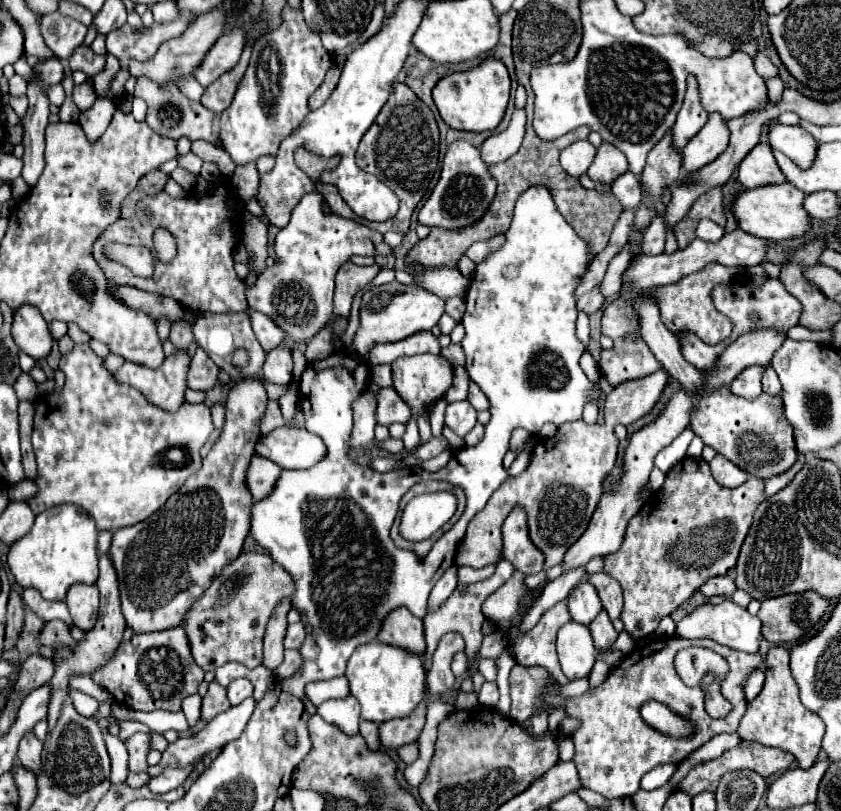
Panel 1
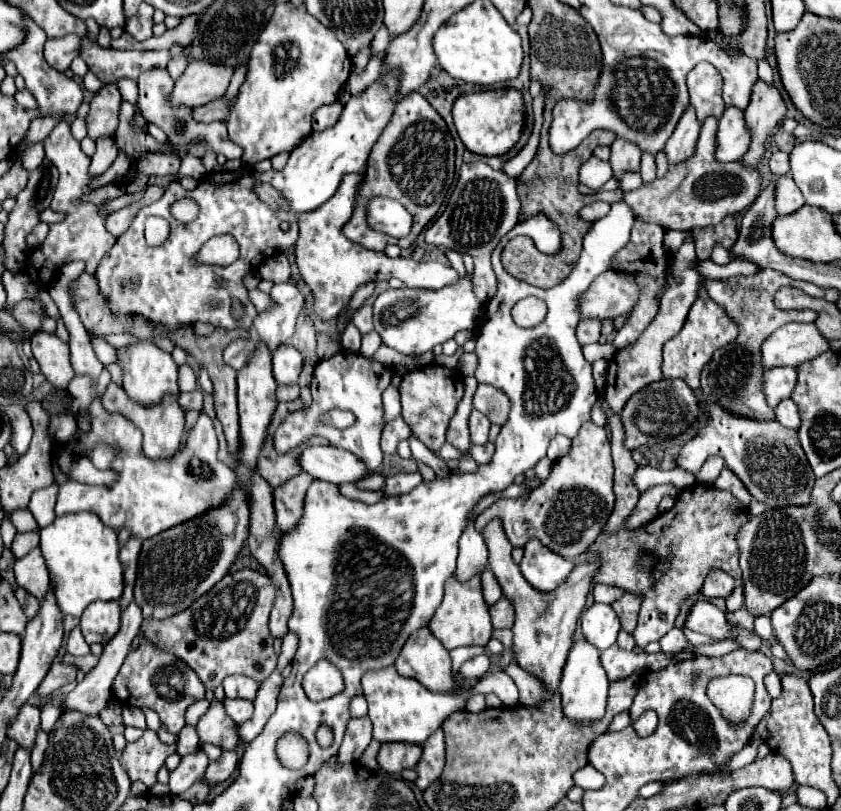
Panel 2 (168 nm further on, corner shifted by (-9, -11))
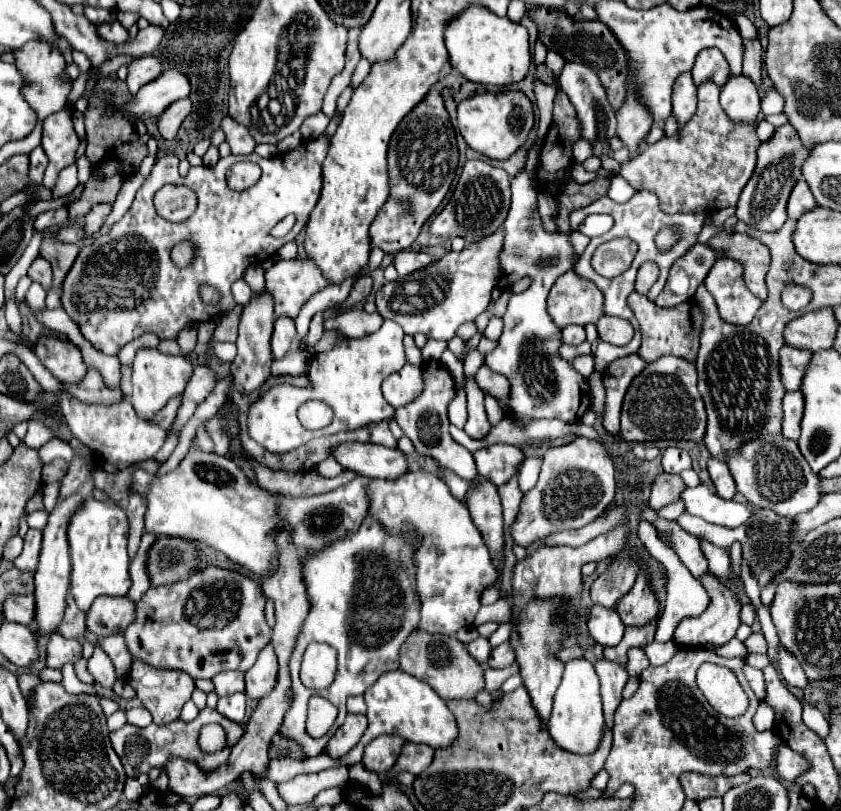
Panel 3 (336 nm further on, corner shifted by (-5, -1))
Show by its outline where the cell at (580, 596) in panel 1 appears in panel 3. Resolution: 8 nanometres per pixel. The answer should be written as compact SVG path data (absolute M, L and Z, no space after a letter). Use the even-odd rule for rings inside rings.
M595 605L589 615L589 633L603 647L615 647L625 633L625 625L615 609Z

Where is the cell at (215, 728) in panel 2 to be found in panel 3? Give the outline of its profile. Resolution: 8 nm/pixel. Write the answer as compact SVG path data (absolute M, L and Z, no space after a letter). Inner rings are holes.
M205 707L203 711L199 711L197 719L193 719L193 721L189 721L189 723L185 723L185 721L181 721L181 719L175 719L175 721L169 723L169 725L155 725L155 723L151 723L151 725L147 725L147 727L143 727L143 729L127 723L127 725L123 725L121 729L113 731L113 733L109 735L109 739L111 739L111 745L113 745L113 749L117 751L119 759L123 761L125 773L127 773L129 777L137 777L139 773L147 773L147 771L153 769L153 767L163 769L165 763L167 763L171 757L181 757L181 759L185 759L185 761L195 763L197 767L201 767L201 769L205 769L205 771L213 771L213 769L217 769L217 767L221 767L221 765L227 763L229 749L237 743L237 739L239 739L241 735L243 735L243 727L241 727L239 723L233 723L233 721L225 719L223 715L217 713L217 709ZM207 723L219 723L219 725L225 729L225 733L227 733L227 747L225 747L223 751L219 751L219 753L213 753L213 755L203 753L203 751L199 749L199 745L197 745L199 731L201 731L201 727L207 725Z

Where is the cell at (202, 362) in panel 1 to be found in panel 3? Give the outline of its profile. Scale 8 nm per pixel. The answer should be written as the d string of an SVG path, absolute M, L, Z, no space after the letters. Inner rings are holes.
M175 397L175 399L171 399L155 417L153 417L153 423L157 423L157 425L161 425L161 429L169 429L171 427L171 423L175 421L175 415L177 415L177 409L179 409L179 405L181 405L181 397Z

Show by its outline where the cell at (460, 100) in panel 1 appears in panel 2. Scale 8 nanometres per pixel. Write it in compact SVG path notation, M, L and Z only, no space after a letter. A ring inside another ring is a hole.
M513 87L477 91L457 97L451 113L455 129L469 151L479 155L503 155L519 141L523 127L523 97Z

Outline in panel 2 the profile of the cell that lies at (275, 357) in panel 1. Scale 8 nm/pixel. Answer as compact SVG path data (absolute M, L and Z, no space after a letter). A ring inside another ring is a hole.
M283 345L273 353L273 377L279 385L295 385L301 369L303 357L295 347Z

